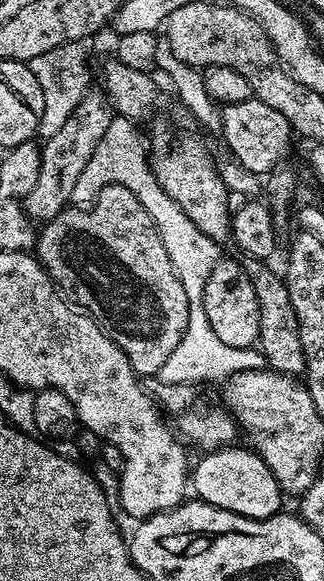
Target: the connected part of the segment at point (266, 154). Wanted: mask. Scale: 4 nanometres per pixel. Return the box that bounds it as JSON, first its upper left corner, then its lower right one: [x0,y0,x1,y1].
[220,99,295,175]

